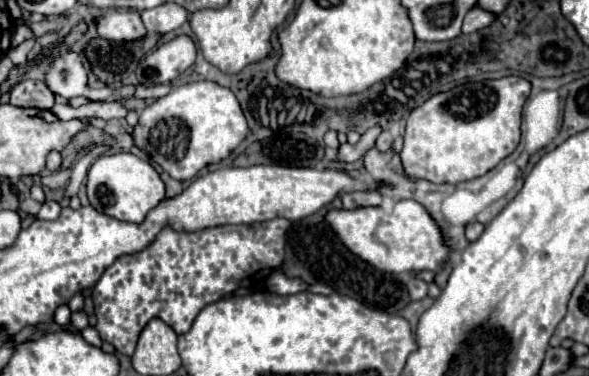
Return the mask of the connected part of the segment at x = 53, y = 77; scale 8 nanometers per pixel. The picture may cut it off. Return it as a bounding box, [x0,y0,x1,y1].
[47,53,105,99]

